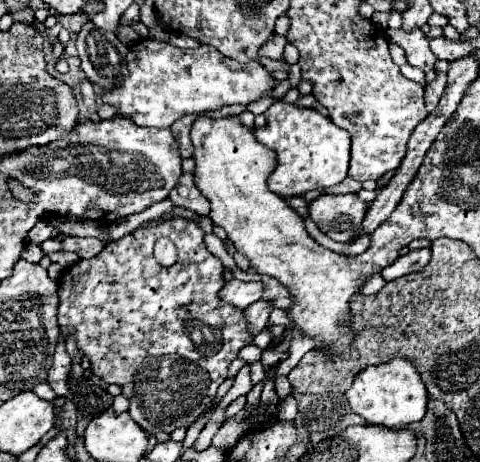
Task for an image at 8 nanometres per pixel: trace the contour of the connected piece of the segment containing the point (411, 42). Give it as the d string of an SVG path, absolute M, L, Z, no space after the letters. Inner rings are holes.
M414 28L410 32L404 32L404 30L386 30L386 36L390 38L390 42L394 42L394 44L404 48L404 52L408 56L408 64L418 66L424 72L434 70L434 64L436 64L438 58L430 50L428 36L420 28Z

